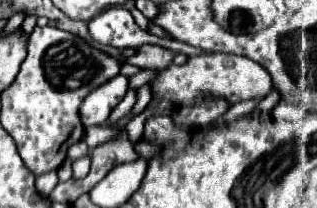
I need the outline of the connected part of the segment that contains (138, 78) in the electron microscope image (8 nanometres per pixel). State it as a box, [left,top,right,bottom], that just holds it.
[128,69,158,90]

